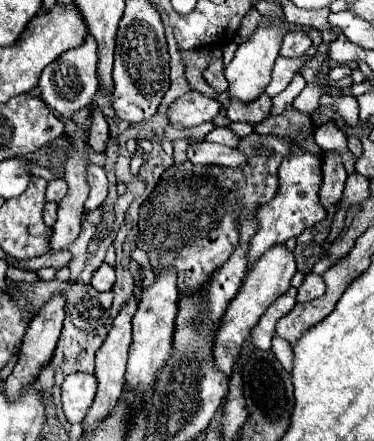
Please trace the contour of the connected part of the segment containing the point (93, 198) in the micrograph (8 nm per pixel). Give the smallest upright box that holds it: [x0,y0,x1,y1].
[86,164,108,210]

